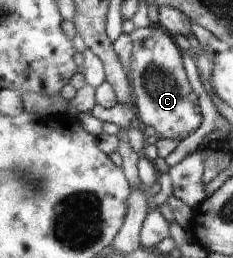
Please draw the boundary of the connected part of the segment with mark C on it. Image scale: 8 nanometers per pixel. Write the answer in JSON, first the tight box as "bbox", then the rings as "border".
{"bbox":[128,28,203,142],"border":[[[135,28],[130,34],[132,43],[131,63],[129,64],[128,78],[131,80],[132,96],[134,97],[134,107],[138,120],[143,127],[151,126],[155,132],[161,134],[163,139],[177,139],[179,142],[187,136],[195,133],[203,124],[203,112],[199,112],[199,100],[197,94],[193,92],[185,70],[181,62],[181,52],[177,44],[171,40],[167,32],[162,28]]]}

